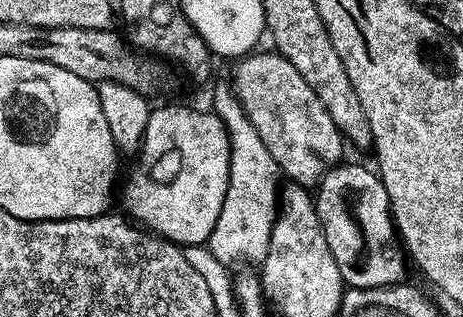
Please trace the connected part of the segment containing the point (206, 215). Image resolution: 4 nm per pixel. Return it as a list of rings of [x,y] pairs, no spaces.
[[[156,106],[149,117],[149,125],[145,125],[145,137],[134,160],[135,168],[127,184],[125,179],[121,187],[122,210],[136,224],[142,225],[153,235],[187,249],[210,240],[213,225],[217,225],[217,217],[221,217],[221,205],[225,205],[225,189],[229,189],[229,133],[219,116],[207,111],[194,111],[191,107]]]

